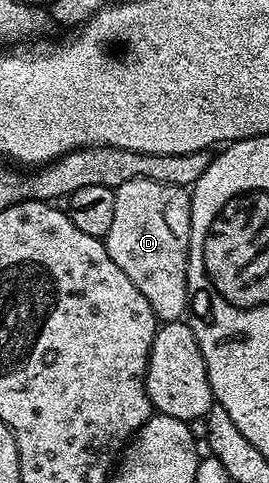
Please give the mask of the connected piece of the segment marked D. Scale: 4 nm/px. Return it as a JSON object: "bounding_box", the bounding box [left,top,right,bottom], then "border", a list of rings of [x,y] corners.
{"bounding_box":[105,178,191,323],"border":[[[134,178],[114,187],[113,224],[105,245],[113,264],[149,300],[160,323],[178,322],[188,313],[187,253],[191,235],[191,195],[184,187]]]}

